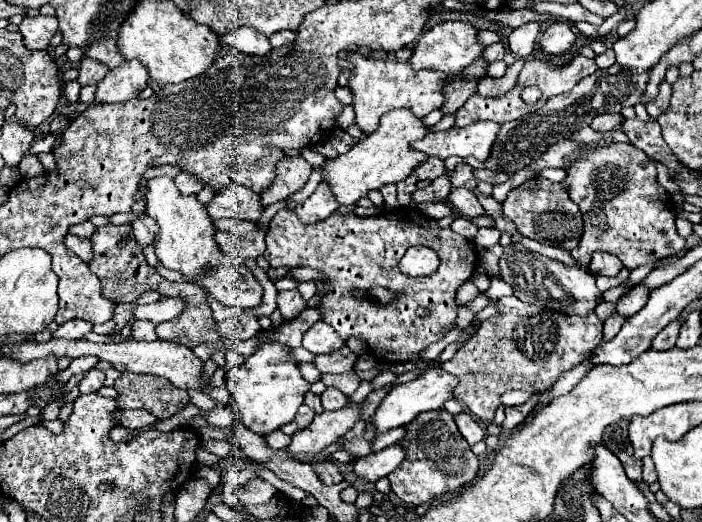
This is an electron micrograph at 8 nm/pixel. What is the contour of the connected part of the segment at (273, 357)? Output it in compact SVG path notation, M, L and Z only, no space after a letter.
M265 344L253 356L249 356L245 364L241 364L239 368L231 368L226 373L225 386L232 398L230 408L239 415L239 420L248 429L260 436L265 436L277 430L281 424L287 424L289 420L293 420L297 408L303 404L305 392L309 390L309 382L303 380L295 360L287 356L287 346L281 346L281 344Z

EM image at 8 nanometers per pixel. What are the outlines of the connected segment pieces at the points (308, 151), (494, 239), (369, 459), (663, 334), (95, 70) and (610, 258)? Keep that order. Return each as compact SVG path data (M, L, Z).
M305 147L301 150L301 156L313 166L313 168L317 168L317 166L323 166L323 162L325 162L325 156L323 154L319 154L319 152L315 152L312 147Z
M479 228L477 236L475 236L475 242L483 248L491 248L499 242L499 236L501 236L501 232L497 228Z
M395 442L379 452L373 452L369 456L355 460L353 470L361 478L365 478L369 482L377 482L379 478L391 474L401 464L401 460L405 460L405 456L407 456L407 450Z
M675 318L673 322L669 322L669 324L653 338L651 348L653 348L653 350L673 348L675 342L677 342L677 336L679 336L679 328L681 328L681 322L679 322L679 318Z
M81 60L79 62L79 76L77 82L81 86L89 86L89 84L97 84L99 80L103 80L103 76L107 74L107 68L103 64L97 64L95 60Z
M595 252L589 264L589 272L593 276L603 274L603 276L617 276L623 270L623 264L617 256L607 254L607 252Z

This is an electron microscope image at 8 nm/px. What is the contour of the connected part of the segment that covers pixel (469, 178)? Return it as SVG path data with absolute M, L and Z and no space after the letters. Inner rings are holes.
M459 164L453 170L445 170L445 176L449 176L449 182L453 184L453 188L469 188L475 190L477 186L477 178L473 176L473 168L469 164Z

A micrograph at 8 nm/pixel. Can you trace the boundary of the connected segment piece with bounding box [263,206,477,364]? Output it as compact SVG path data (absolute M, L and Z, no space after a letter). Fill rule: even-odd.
M409 206L399 208L399 210L385 210L383 214L369 216L369 218L355 216L353 212L347 212L347 214L333 212L329 218L321 220L319 224L311 224L311 226L303 226L297 220L297 216L293 216L293 210L283 208L269 222L265 244L267 244L267 250L265 250L263 258L269 262L271 268L309 266L309 268L319 270L325 278L317 278L313 282L317 286L317 292L323 292L321 302L317 304L317 310L321 312L321 320L327 322L329 326L333 326L333 330L345 342L351 336L357 336L379 362L387 362L387 364L397 364L397 362L407 362L407 360L415 362L429 344L439 342L441 338L445 338L445 334L451 328L455 328L455 318L457 318L455 292L465 280L471 278L471 272L475 270L475 264L477 264L477 252L475 252L473 242L455 234L451 228L445 228L445 230L437 228L437 220L427 218ZM409 246L429 246L431 250L435 250L441 260L441 266L437 268L437 272L433 272L431 276L421 276L421 278L411 278L411 276L405 276L403 272L399 272L397 264ZM375 286L389 288L395 294L403 292L403 296L397 296L389 304L371 302L371 298L361 300L361 298L353 296L353 292L357 292L357 290L369 292ZM419 308L425 308L427 314L419 316L417 314Z

